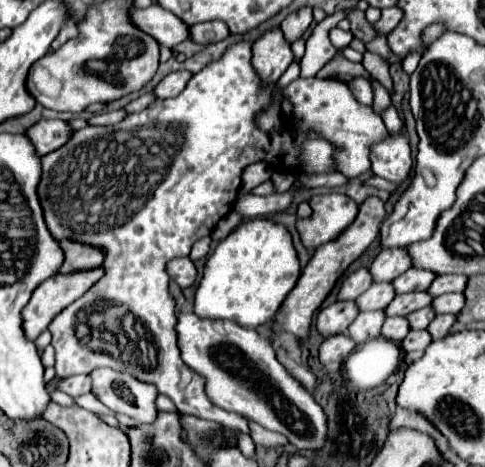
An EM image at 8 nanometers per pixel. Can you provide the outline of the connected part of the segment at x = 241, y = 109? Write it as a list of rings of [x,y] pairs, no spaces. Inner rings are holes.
[[[241,40],[241,42],[239,42],[239,44],[231,44],[231,46],[229,46],[229,48],[227,48],[227,50],[225,50],[225,52],[223,52],[223,56],[219,56],[219,58],[217,58],[217,60],[213,60],[213,62],[211,62],[211,64],[207,64],[207,66],[205,66],[205,68],[203,68],[203,70],[201,70],[201,72],[197,72],[197,74],[195,74],[195,76],[193,76],[193,78],[191,78],[191,80],[189,80],[189,84],[187,84],[187,88],[185,88],[185,90],[183,90],[183,92],[181,92],[181,94],[179,94],[179,96],[175,96],[175,98],[165,98],[165,100],[155,100],[155,102],[153,102],[153,104],[151,104],[151,106],[149,106],[149,108],[147,108],[147,110],[143,110],[143,112],[139,112],[139,114],[129,114],[129,116],[127,116],[127,118],[125,118],[125,120],[123,120],[123,122],[119,122],[119,124],[117,124],[117,126],[111,126],[111,128],[101,128],[101,126],[91,126],[91,128],[83,128],[83,130],[77,130],[77,132],[73,132],[73,136],[71,136],[71,140],[69,140],[69,142],[67,142],[67,144],[65,144],[65,146],[61,146],[61,148],[59,148],[59,150],[55,150],[55,152],[51,152],[51,154],[47,154],[47,156],[43,156],[43,158],[41,158],[41,162],[43,162],[43,178],[41,178],[41,184],[39,184],[39,190],[37,190],[37,192],[39,192],[39,198],[41,198],[41,206],[43,206],[43,210],[45,210],[45,222],[47,222],[47,228],[49,228],[49,230],[51,230],[51,234],[53,234],[53,238],[55,238],[55,240],[61,240],[61,238],[71,238],[71,240],[77,240],[77,242],[85,242],[85,244],[91,244],[91,246],[101,246],[101,248],[105,248],[105,250],[107,250],[107,256],[105,256],[105,262],[103,262],[103,266],[105,266],[105,276],[103,276],[103,278],[101,278],[101,280],[99,280],[99,282],[97,282],[97,284],[95,284],[95,286],[93,286],[93,288],[91,288],[91,290],[89,290],[89,292],[86,292],[86,293],[85,293],[85,294],[84,294],[84,295],[83,295],[83,296],[81,296],[81,298],[79,298],[79,308],[77,308],[77,300],[75,300],[75,302],[73,302],[73,304],[71,304],[71,306],[67,306],[67,310],[63,310],[63,312],[61,312],[61,314],[59,314],[59,316],[57,316],[57,318],[55,318],[55,320],[53,320],[53,322],[51,322],[51,324],[49,324],[49,330],[51,330],[51,334],[53,334],[53,342],[51,342],[51,344],[53,344],[53,348],[55,348],[55,370],[57,370],[57,378],[69,378],[69,376],[75,376],[75,374],[91,374],[91,370],[95,370],[95,368],[115,368],[115,370],[123,370],[123,372],[127,372],[127,374],[131,374],[131,376],[135,376],[135,378],[139,378],[139,380],[141,380],[141,382],[147,382],[147,384],[153,384],[153,386],[157,386],[157,390],[159,390],[159,392],[161,392],[161,394],[165,394],[165,396],[169,396],[169,398],[171,398],[171,400],[173,400],[173,402],[175,402],[175,406],[177,406],[177,410],[179,410],[179,412],[185,412],[185,414],[189,414],[189,416],[197,416],[197,418],[203,418],[203,420],[211,420],[211,422],[217,422],[217,424],[221,424],[221,426],[223,426],[223,428],[231,428],[231,430],[239,430],[239,432],[243,432],[243,434],[249,434],[249,420],[247,420],[247,418],[243,418],[243,416],[241,416],[241,414],[231,414],[231,412],[227,412],[227,410],[223,410],[223,408],[221,408],[221,406],[215,406],[215,404],[213,404],[213,402],[211,402],[211,400],[209,400],[209,396],[207,396],[207,392],[205,392],[205,378],[203,378],[203,376],[199,376],[199,374],[195,374],[195,372],[189,372],[189,370],[187,370],[187,366],[185,366],[185,362],[183,362],[183,360],[181,360],[181,354],[179,354],[179,348],[177,348],[177,336],[175,336],[175,320],[177,320],[177,316],[175,316],[175,300],[173,300],[173,296],[171,296],[171,294],[169,294],[169,274],[167,274],[167,262],[169,262],[169,260],[171,260],[171,258],[173,258],[173,256],[189,256],[189,252],[191,252],[191,246],[193,246],[193,242],[197,242],[197,240],[199,240],[199,238],[203,238],[203,236],[209,236],[209,232],[211,232],[211,230],[213,230],[213,226],[215,226],[215,224],[217,224],[217,222],[219,222],[219,220],[221,220],[221,218],[223,218],[223,216],[225,216],[225,214],[227,214],[227,212],[229,212],[229,210],[231,210],[231,206],[233,206],[233,204],[235,204],[235,200],[237,200],[237,190],[239,190],[239,182],[241,182],[241,178],[239,178],[239,174],[243,174],[243,170],[245,170],[245,168],[247,168],[247,166],[251,166],[251,164],[255,164],[255,162],[265,162],[265,164],[267,164],[267,166],[269,166],[269,168],[271,168],[271,170],[277,170],[277,172],[297,172],[297,170],[299,170],[299,168],[301,168],[301,160],[299,160],[299,158],[301,158],[301,146],[303,146],[303,142],[305,142],[305,138],[307,138],[307,134],[309,134],[309,132],[317,132],[317,134],[319,134],[319,136],[321,136],[321,138],[323,138],[323,140],[327,140],[327,142],[329,142],[329,144],[333,144],[333,146],[335,146],[335,154],[333,154],[333,158],[335,158],[335,172],[341,172],[341,174],[343,174],[343,176],[347,176],[347,178],[357,178],[357,176],[361,176],[361,174],[365,174],[365,172],[367,172],[367,170],[369,170],[369,168],[371,168],[371,162],[369,162],[369,150],[371,150],[371,144],[373,144],[373,142],[377,142],[377,140],[383,140],[383,138],[385,138],[385,136],[383,136],[383,134],[387,134],[387,128],[385,128],[385,124],[383,124],[383,120],[381,120],[381,116],[379,116],[379,114],[377,114],[377,112],[375,112],[375,110],[373,110],[373,108],[371,108],[371,106],[365,106],[365,104],[361,104],[361,102],[357,102],[357,98],[355,98],[355,96],[353,96],[353,92],[351,92],[351,90],[349,90],[349,86],[347,86],[347,84],[345,84],[345,82],[341,82],[341,80],[337,80],[337,78],[301,78],[301,76],[299,76],[299,78],[297,78],[297,80],[293,80],[293,82],[291,82],[291,84],[289,84],[289,86],[285,86],[285,88],[281,88],[281,90],[279,90],[279,88],[277,88],[277,84],[275,84],[275,82],[269,82],[269,84],[267,84],[267,82],[263,82],[263,80],[261,80],[261,78],[259,78],[259,74],[257,74],[257,72],[255,72],[255,68],[253,68],[253,66],[251,66],[251,56],[253,56],[253,52],[251,52],[251,46],[253,46],[253,42],[247,42],[247,40]],[[277,90],[279,90],[279,94],[281,94],[281,102],[283,102],[283,100],[289,100],[289,102],[291,102],[291,104],[293,104],[293,112],[291,112],[291,116],[289,116],[289,118],[291,118],[291,120],[293,120],[293,122],[287,122],[287,126],[285,126],[285,124],[283,124],[283,128],[279,128],[279,130],[273,130],[273,132],[263,132],[263,130],[261,130],[261,128],[259,128],[259,126],[257,126],[257,124],[255,124],[255,118],[257,118],[257,114],[259,114],[259,112],[263,112],[263,110],[267,110],[267,108],[269,108],[269,106],[271,106],[271,104],[273,104],[273,100],[275,100],[275,94],[277,94]],[[97,300],[107,300],[107,302],[111,302],[111,304],[115,304],[115,306],[125,306],[125,308],[127,308],[127,310],[131,310],[131,314],[133,314],[133,316],[135,316],[135,318],[137,318],[137,320],[141,320],[141,322],[143,322],[143,324],[145,324],[145,330],[147,330],[147,332],[143,332],[143,338],[131,338],[131,346],[123,346],[123,334],[119,334],[119,330],[123,330],[123,326],[121,326],[121,324],[119,324],[119,320],[117,320],[117,324],[115,324],[115,318],[117,318],[117,316],[115,316],[115,314],[119,314],[119,312],[115,312],[115,310],[105,310],[105,304],[107,304],[107,302],[97,302]],[[139,342],[147,342],[147,350],[143,350],[143,362],[151,362],[151,360],[155,360],[155,356],[157,356],[157,366],[151,366],[151,368],[141,368],[141,366],[143,366],[143,364],[130,364],[130,363],[129,363],[129,362],[139,362]]]

